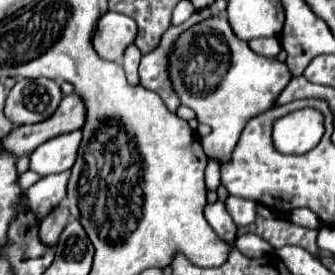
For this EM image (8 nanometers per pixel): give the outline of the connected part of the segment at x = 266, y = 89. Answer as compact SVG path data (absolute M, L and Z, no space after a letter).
M222 16L204 20L184 32L176 52L170 56L170 80L174 90L182 104L196 112L198 122L212 128L212 132L202 138L202 148L208 158L220 162L232 156L248 120L274 106L290 78L292 74L284 62L252 52L248 42L234 36L228 20Z

